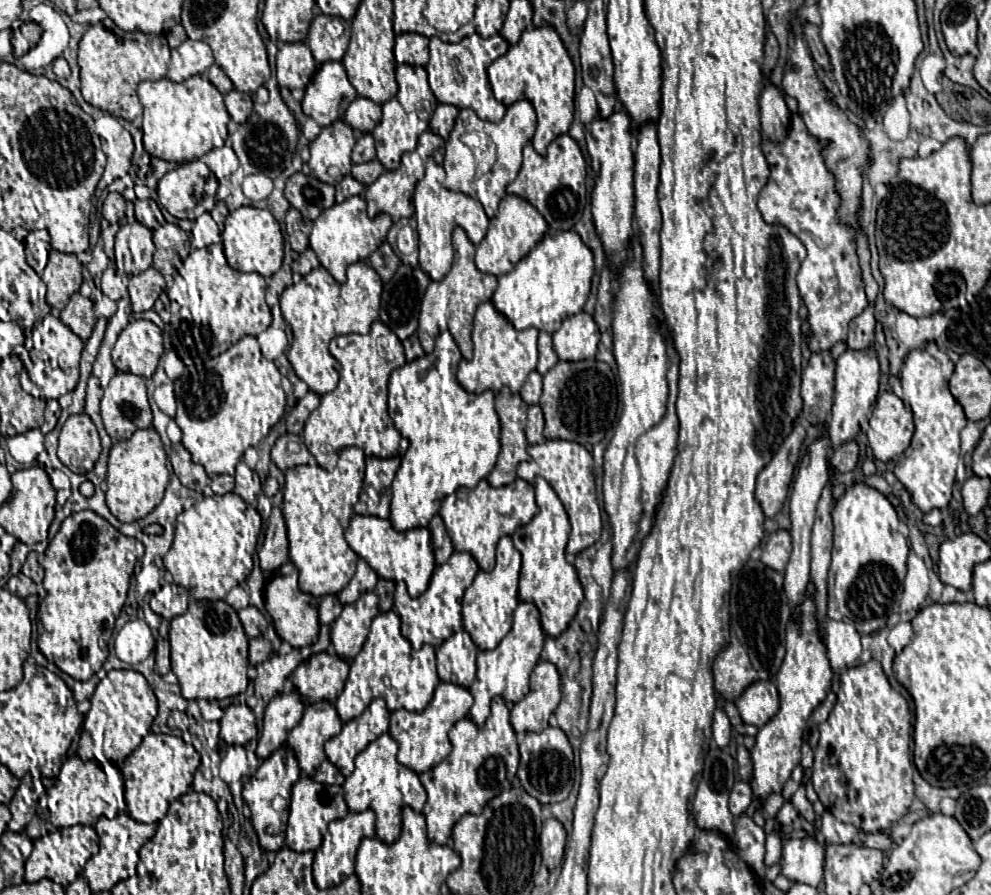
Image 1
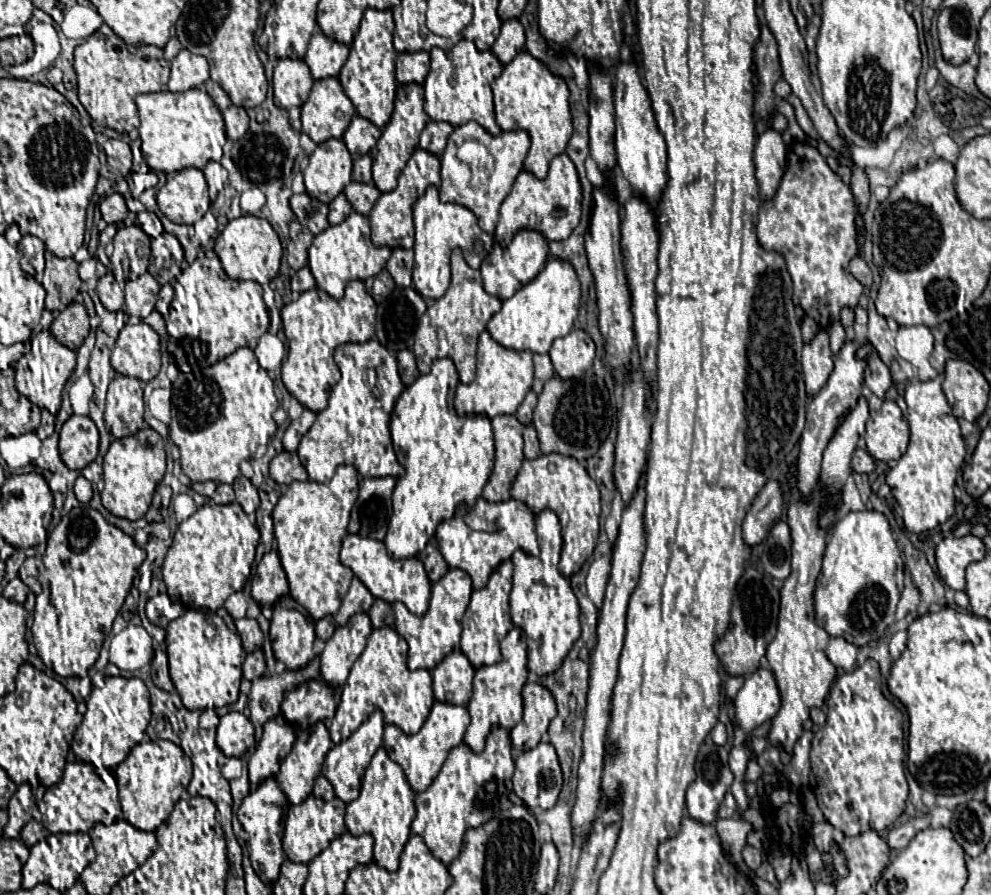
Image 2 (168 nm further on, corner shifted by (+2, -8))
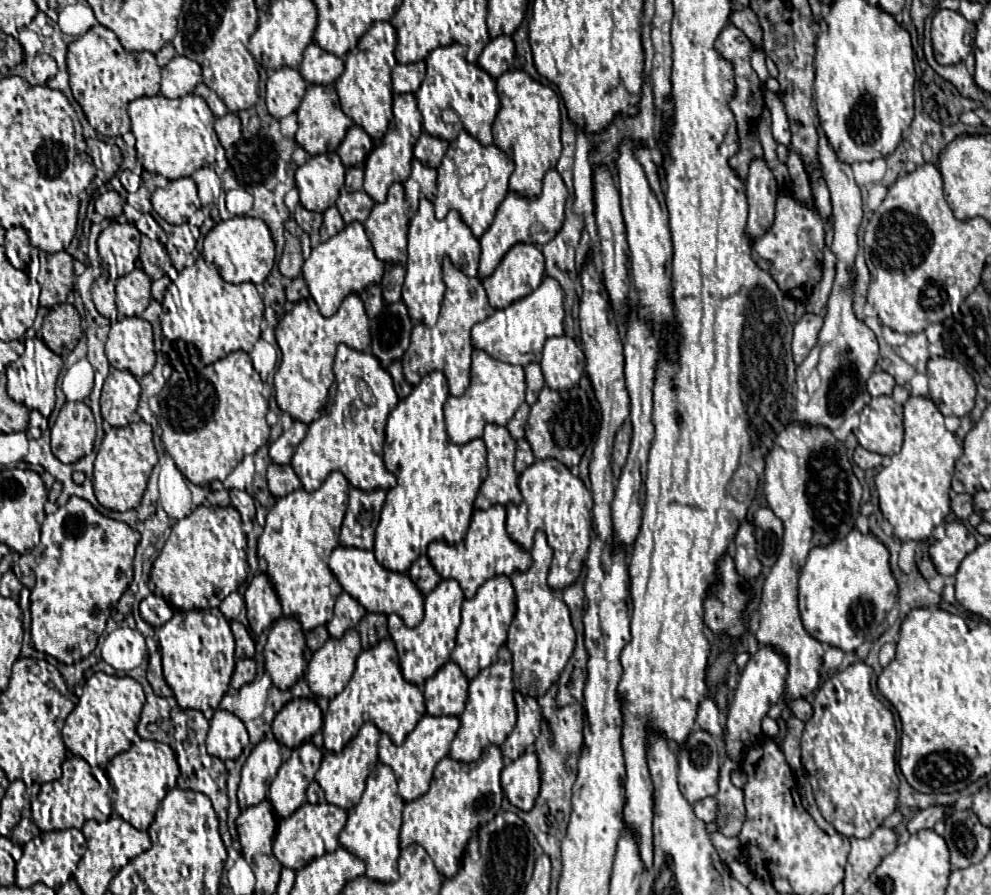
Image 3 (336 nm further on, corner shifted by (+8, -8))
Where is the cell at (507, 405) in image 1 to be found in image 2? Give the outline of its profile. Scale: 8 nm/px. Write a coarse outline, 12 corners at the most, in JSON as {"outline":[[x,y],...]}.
{"outline":[[513,415],[491,419],[495,469],[483,499],[509,501],[523,463],[523,425]]}

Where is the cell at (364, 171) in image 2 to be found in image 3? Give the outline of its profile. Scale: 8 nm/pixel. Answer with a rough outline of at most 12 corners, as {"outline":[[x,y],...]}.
{"outline":[[349,167],[345,173],[345,189],[363,189],[363,169]]}

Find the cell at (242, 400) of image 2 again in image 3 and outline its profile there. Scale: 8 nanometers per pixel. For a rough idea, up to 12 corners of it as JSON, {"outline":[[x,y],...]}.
{"outline":[[243,351],[173,371],[161,439],[193,483],[269,443]]}

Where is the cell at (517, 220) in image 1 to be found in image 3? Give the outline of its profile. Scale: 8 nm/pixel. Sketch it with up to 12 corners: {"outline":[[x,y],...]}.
{"outline":[[517,243],[483,277],[491,307],[531,293],[543,275],[543,253]]}

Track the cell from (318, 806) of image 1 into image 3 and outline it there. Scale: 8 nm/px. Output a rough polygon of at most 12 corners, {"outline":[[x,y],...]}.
{"outline":[[303,803],[279,819],[273,855],[299,871],[335,851],[347,811]]}

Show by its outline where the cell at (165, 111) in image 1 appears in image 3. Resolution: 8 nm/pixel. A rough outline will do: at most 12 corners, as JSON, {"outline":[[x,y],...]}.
{"outline":[[199,95],[129,103],[137,161],[167,179],[215,163]]}

